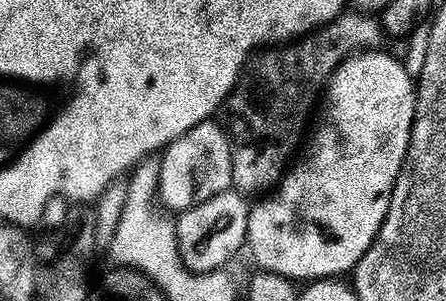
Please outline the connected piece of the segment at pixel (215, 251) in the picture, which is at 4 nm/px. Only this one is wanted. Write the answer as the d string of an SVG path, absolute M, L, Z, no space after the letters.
M228 190L212 197L206 204L184 211L176 221L177 246L181 262L193 274L212 274L224 269L233 254L244 249L248 241L249 211L248 199L235 190Z

